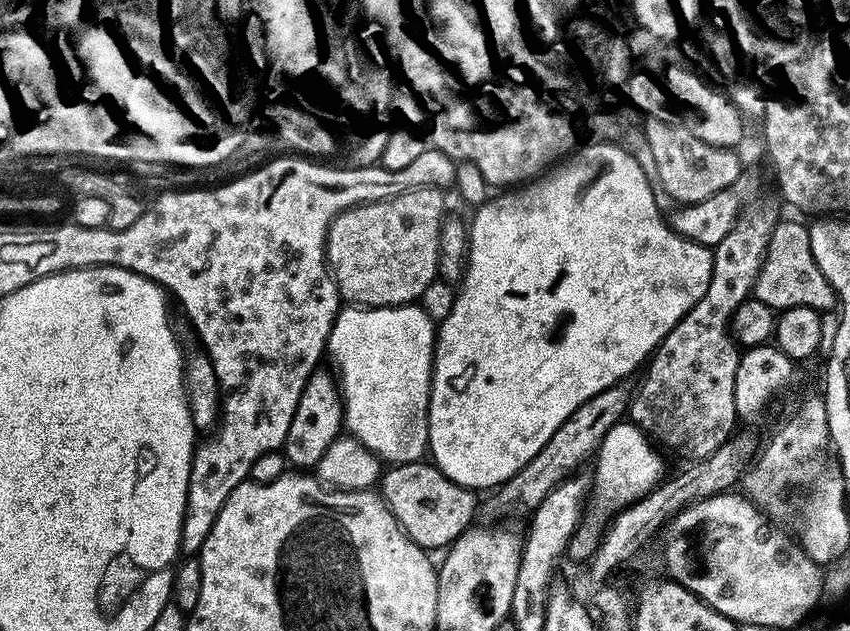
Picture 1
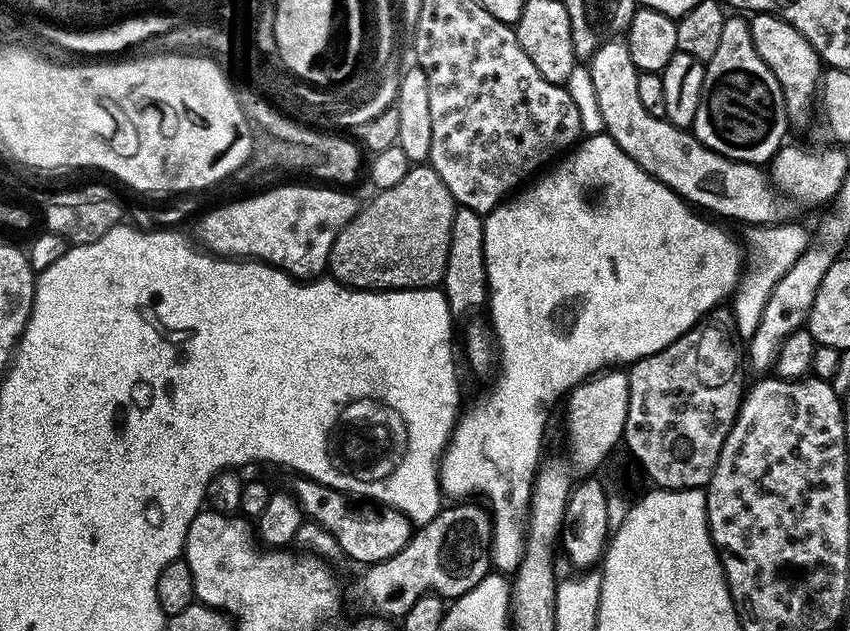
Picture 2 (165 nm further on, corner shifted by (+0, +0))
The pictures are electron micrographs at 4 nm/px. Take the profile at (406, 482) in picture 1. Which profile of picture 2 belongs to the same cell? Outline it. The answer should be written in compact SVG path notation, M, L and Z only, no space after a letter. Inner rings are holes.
M307 478L297 481L297 484L290 488L290 492L296 497L303 515L329 531L338 540L348 560L357 560L358 563L364 564L363 566L384 563L401 554L403 548L412 540L414 525L402 513L383 506L352 508L353 501L343 492L327 488Z

